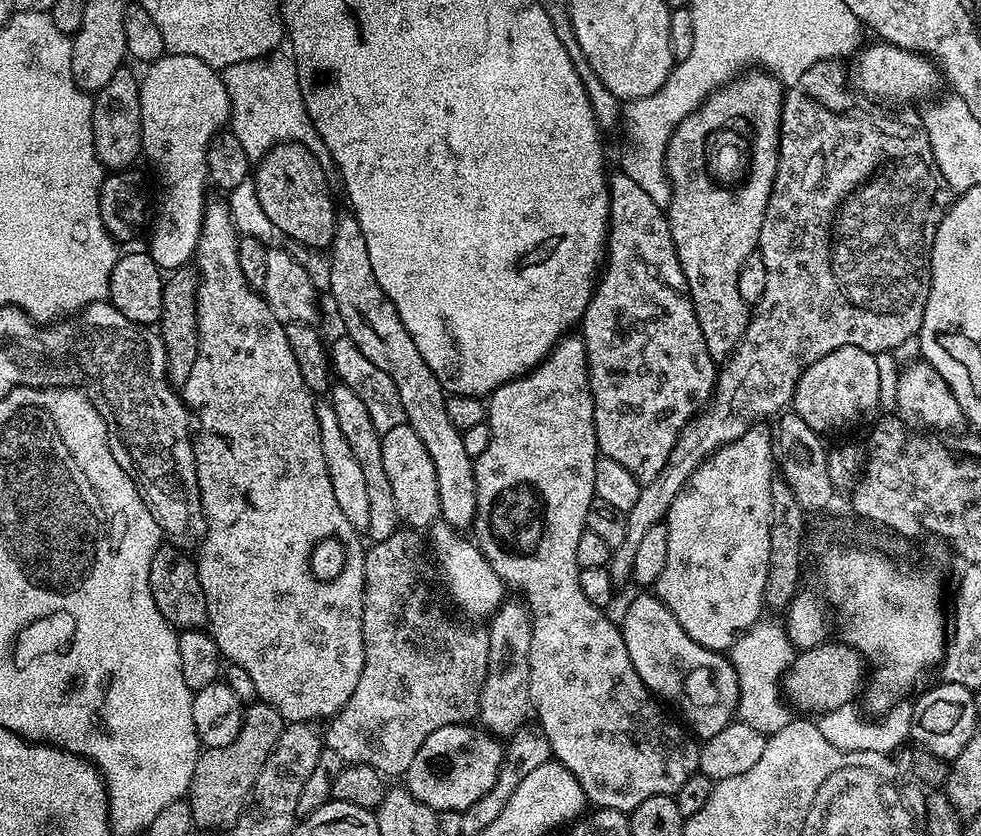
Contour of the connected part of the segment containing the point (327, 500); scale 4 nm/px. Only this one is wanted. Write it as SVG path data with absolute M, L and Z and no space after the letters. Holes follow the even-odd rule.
M214 199L205 207L202 218L201 234L198 238L194 267L200 274L200 285L196 291L196 313L198 314L198 358L194 362L194 370L190 370L190 378L182 386L182 399L188 411L194 417L194 424L200 427L194 436L196 449L196 469L198 470L198 490L204 507L204 523L200 544L200 556L196 560L198 579L202 586L202 594L206 594L206 610L208 611L207 631L211 632L218 646L221 657L228 664L237 664L254 678L254 690L263 703L274 706L278 714L288 724L306 724L309 722L327 721L340 713L350 702L350 694L354 694L354 686L358 686L358 678L364 665L364 635L362 634L362 614L364 613L364 553L365 541L361 533L342 514L338 507L338 498L334 498L334 486L330 486L330 470L323 457L318 418L316 417L317 397L308 389L302 378L302 370L298 370L298 362L294 358L294 350L290 350L290 342L286 338L285 325L272 313L270 306L264 301L263 295L246 282L246 274L242 274L242 266L238 266L238 233L227 203L223 199ZM323 540L337 540L344 547L344 565L337 576L329 580L319 580L312 573L312 551Z

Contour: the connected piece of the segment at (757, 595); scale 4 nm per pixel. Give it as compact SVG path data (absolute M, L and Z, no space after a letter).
M753 426L749 432L742 434L742 438L722 446L713 456L709 456L704 463L700 464L694 470L692 477L682 486L678 498L674 498L666 517L668 525L666 567L662 569L662 574L654 586L655 595L659 596L663 604L670 610L670 614L674 614L674 618L678 618L678 626L682 626L682 630L686 630L686 634L690 634L690 638L694 638L694 642L698 642L715 652L724 652L731 649L732 643L740 635L758 623L762 616L760 611L765 611L766 608L764 591L766 590L770 566L770 522L772 521L770 490L774 479L774 473L772 473L772 444L774 448L774 440L773 437L772 440L768 437L768 432L764 428L767 427Z

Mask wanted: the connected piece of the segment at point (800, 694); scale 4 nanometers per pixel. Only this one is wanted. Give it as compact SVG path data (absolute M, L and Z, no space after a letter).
M827 640L795 655L782 678L782 688L787 701L794 708L796 706L804 714L821 716L837 712L842 706L851 703L859 690L861 693L865 680L866 661L861 653L843 642Z

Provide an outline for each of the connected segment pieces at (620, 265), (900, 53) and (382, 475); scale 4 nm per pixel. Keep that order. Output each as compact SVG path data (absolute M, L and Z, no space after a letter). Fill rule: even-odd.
M616 170L614 174L611 173L608 176L608 243L606 245L606 259L592 289L590 302L584 311L583 328L582 339L588 355L588 377L590 378L590 390L594 402L594 426L596 427L596 447L599 455L614 458L614 462L626 466L626 470L630 470L630 474L634 474L636 481L643 486L650 483L654 478L658 478L662 466L666 466L666 460L670 458L670 452L674 450L680 431L697 415L701 405L713 399L716 390L718 364L717 361L713 360L710 350L706 350L706 338L702 338L702 326L698 326L698 318L694 314L694 306L688 293L686 274L682 274L682 266L676 257L674 238L670 234L665 209L660 208L650 198L649 194L646 194L638 186L637 182L628 178L627 174L621 170Z
M883 42L869 43L859 49L855 57L856 69L851 69L850 80L857 84L868 96L877 96L880 100L897 100L908 104L911 100L927 101L932 91L942 84L942 77L935 64L919 52L907 52L892 44ZM869 47L869 48L868 48ZM860 56L860 57L859 57ZM853 80L853 81L852 81Z
M333 383L330 388L330 403L342 434L346 434L346 442L350 442L350 450L354 450L354 458L358 458L358 466L362 466L362 475L366 478L370 497L370 526L366 530L367 539L375 542L390 538L401 527L402 521L398 514L398 502L394 502L390 478L386 478L386 466L382 466L382 434L374 430L374 421L371 420L366 405L358 399L354 390L350 390L350 386Z

